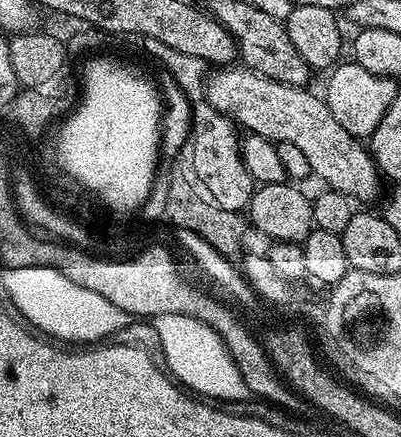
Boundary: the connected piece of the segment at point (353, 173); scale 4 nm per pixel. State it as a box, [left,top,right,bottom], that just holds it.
[206,65,382,205]

